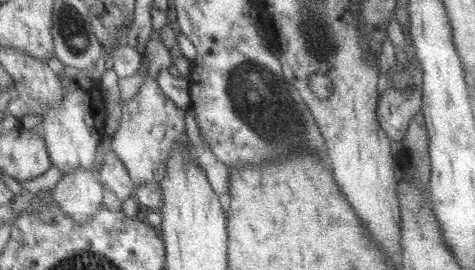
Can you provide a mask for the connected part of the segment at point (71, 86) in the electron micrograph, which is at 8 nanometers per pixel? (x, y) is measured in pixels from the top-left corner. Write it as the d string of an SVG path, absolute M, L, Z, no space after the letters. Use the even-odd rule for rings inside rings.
M75 67L65 68L66 71L62 73L62 83L64 84L64 102L62 102L57 108L48 108L45 110L45 113L41 113L42 115L42 133L43 137L46 140L46 145L52 160L52 163L62 174L68 174L69 172L75 172L78 168L86 168L87 170L95 170L95 164L97 164L97 152L99 152L99 144L101 144L104 138L104 128L105 128L105 120L107 120L107 108L105 107L105 102L103 101L103 92L100 87L100 75L96 74L91 69L79 69Z

